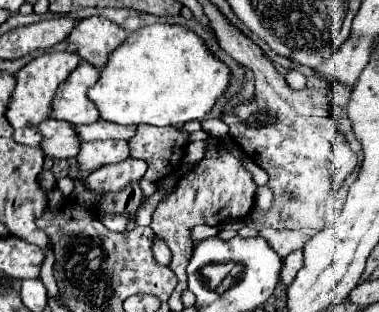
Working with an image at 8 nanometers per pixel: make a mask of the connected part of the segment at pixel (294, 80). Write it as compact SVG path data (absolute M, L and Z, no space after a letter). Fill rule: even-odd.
M290 70L290 72L286 74L286 82L288 82L294 90L300 90L300 88L306 86L306 76L300 74L298 70Z

